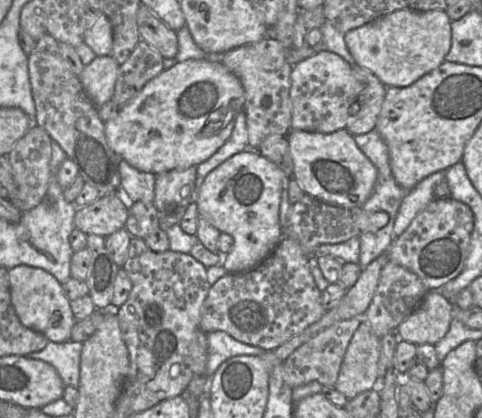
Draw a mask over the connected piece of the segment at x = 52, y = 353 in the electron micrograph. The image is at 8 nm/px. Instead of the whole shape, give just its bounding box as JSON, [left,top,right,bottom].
[27,340,83,389]

